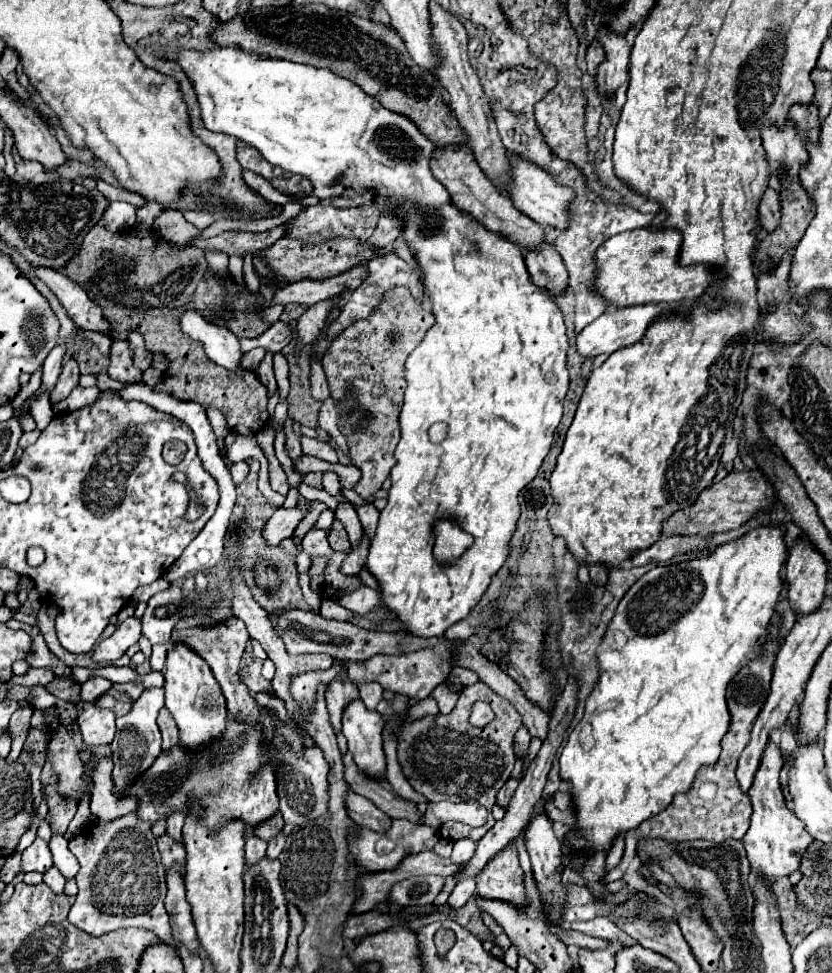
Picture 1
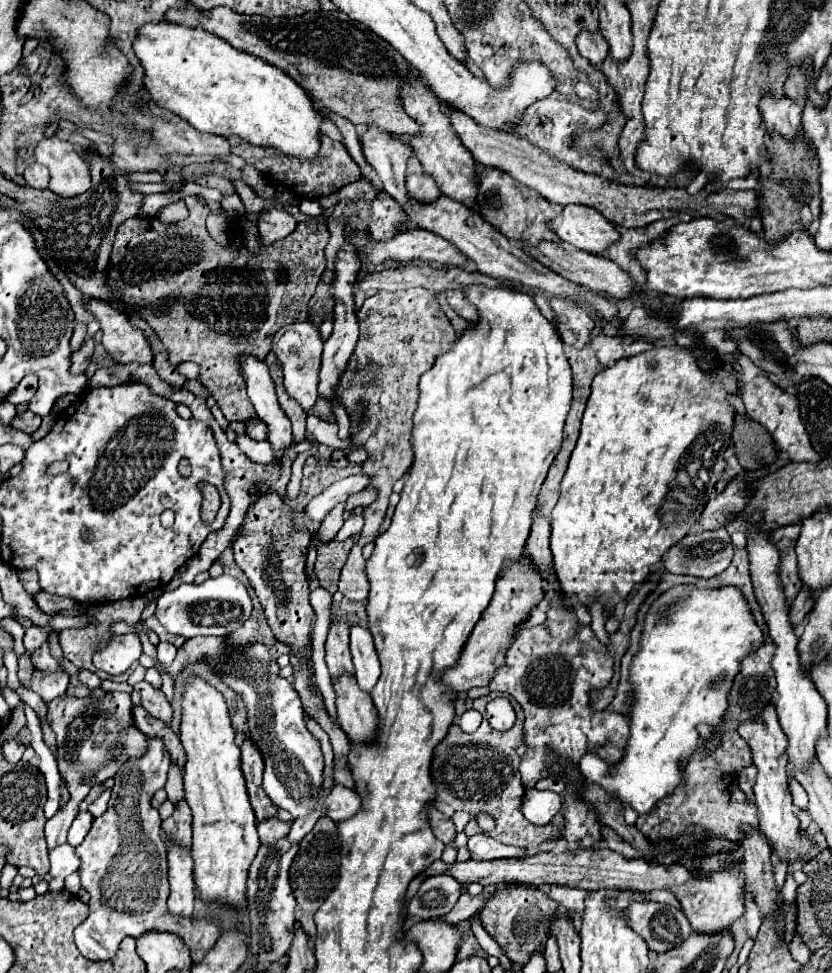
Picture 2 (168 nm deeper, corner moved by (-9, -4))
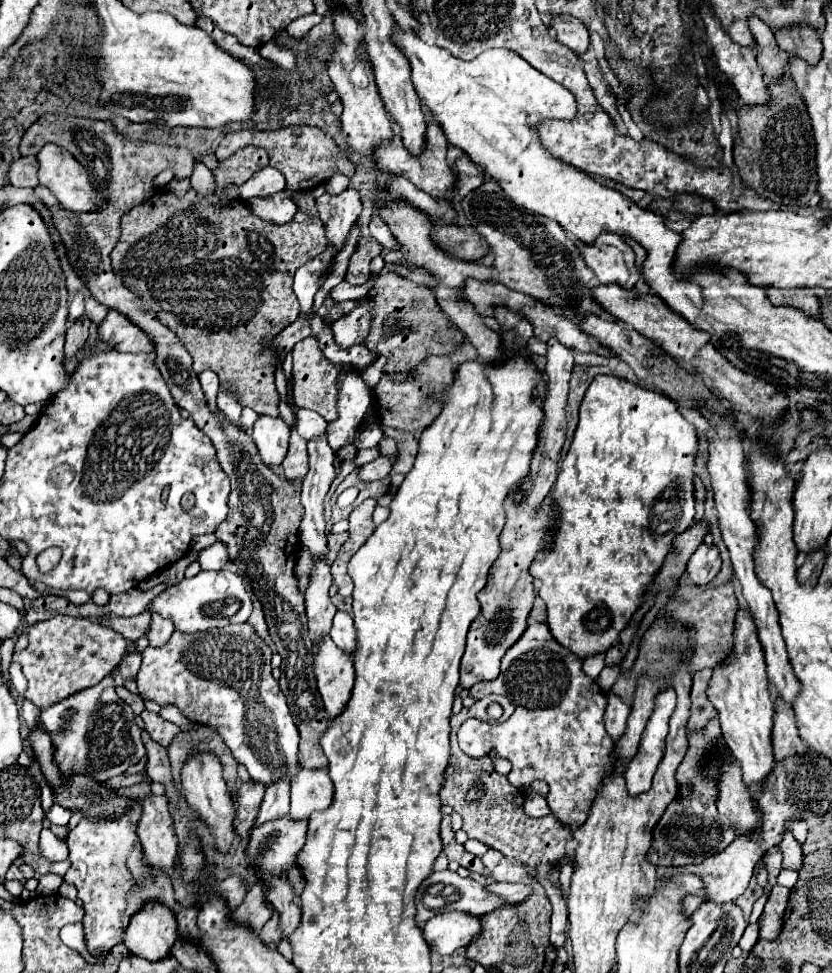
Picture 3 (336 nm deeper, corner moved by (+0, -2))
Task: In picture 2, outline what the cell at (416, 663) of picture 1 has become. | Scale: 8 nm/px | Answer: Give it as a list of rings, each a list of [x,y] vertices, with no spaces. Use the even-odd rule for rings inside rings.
[[[518,559],[516,563],[508,565],[500,579],[496,581],[496,593],[488,605],[488,609],[482,613],[480,621],[476,623],[474,631],[470,633],[460,659],[454,667],[448,667],[442,673],[444,685],[452,687],[454,691],[468,691],[470,687],[484,687],[488,685],[494,671],[504,663],[504,653],[512,643],[512,635],[516,633],[516,627],[526,621],[532,607],[536,607],[542,601],[542,579],[540,573],[534,571],[528,559]],[[524,563],[528,563],[528,569],[524,569]]]

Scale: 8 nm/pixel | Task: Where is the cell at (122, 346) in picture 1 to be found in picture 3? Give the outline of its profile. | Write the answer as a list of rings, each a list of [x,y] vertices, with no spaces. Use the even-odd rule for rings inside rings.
[[[109,311],[105,321],[99,325],[99,335],[103,341],[113,343],[117,351],[125,353],[149,353],[155,349],[147,333],[141,331],[137,325],[133,325],[119,311]]]

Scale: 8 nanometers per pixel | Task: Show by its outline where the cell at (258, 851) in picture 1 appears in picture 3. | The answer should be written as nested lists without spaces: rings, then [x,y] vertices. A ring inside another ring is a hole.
[[[285,777],[285,781],[275,781],[273,785],[267,785],[261,811],[257,817],[257,825],[263,825],[269,819],[289,813],[289,783],[291,779]]]

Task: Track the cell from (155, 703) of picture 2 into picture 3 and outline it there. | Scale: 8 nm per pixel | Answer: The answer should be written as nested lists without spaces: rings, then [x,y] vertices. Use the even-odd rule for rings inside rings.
[[[143,711],[141,713],[141,719],[145,723],[145,729],[151,733],[153,741],[159,743],[161,747],[167,747],[173,741],[173,737],[177,735],[177,731],[181,731],[177,725],[161,719],[159,715],[155,715],[151,711]]]

